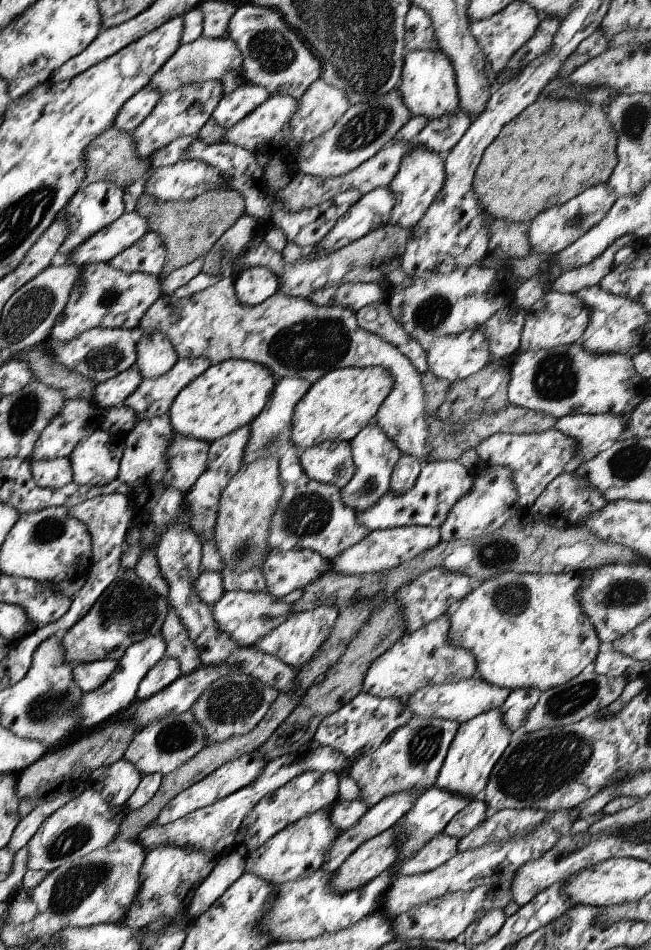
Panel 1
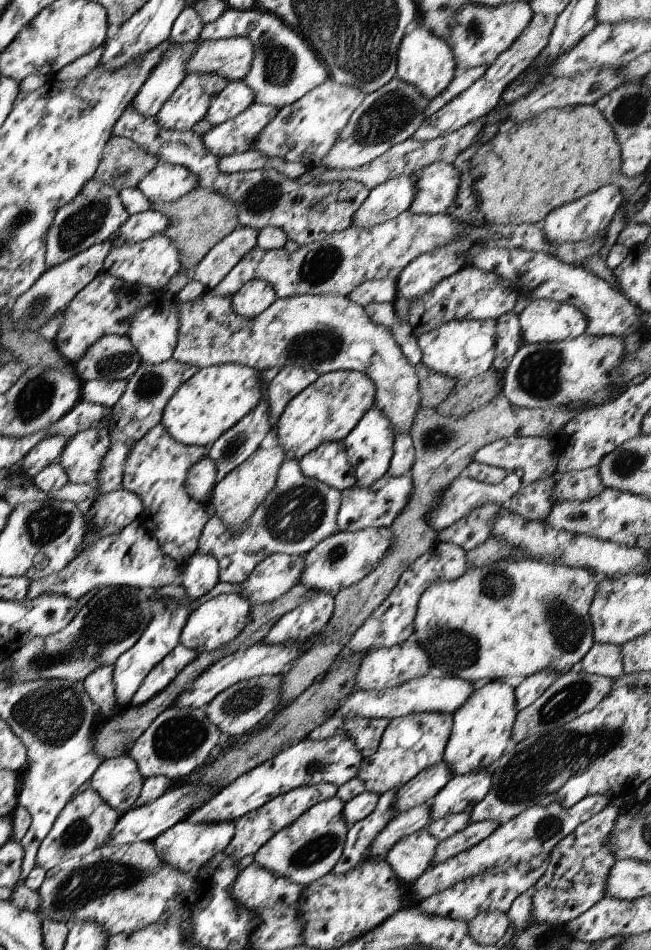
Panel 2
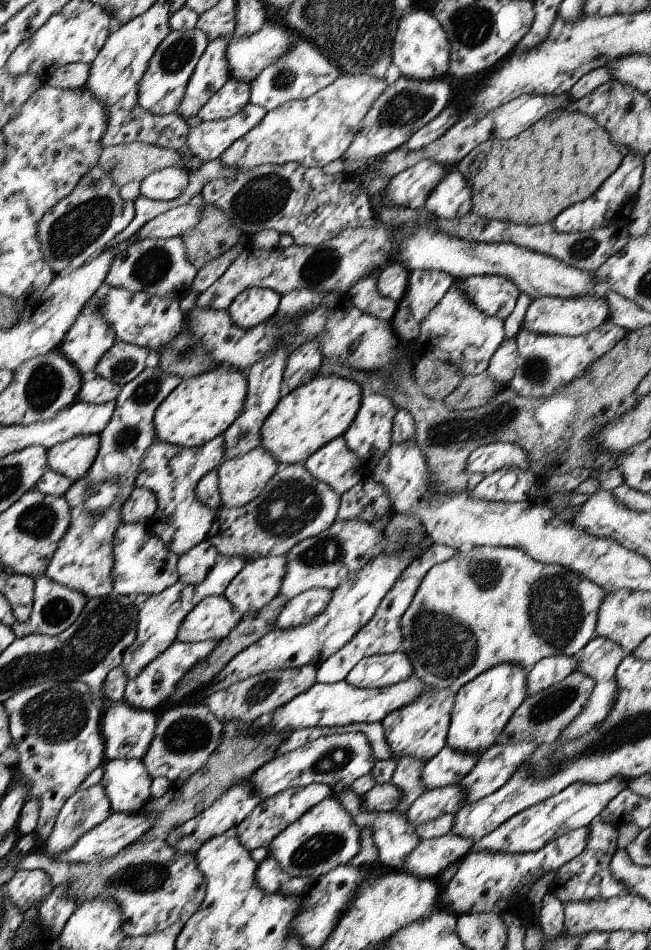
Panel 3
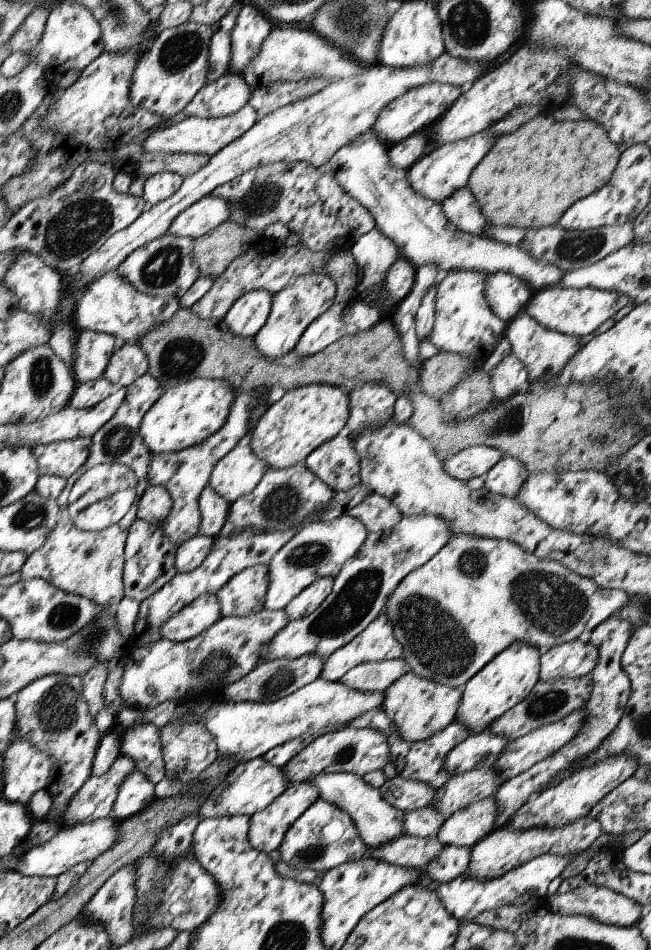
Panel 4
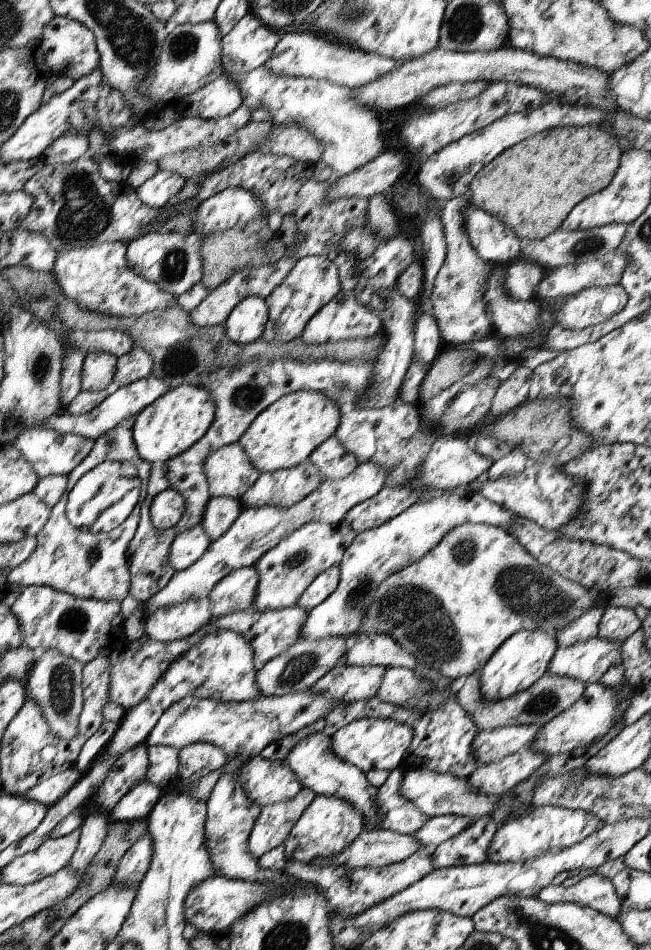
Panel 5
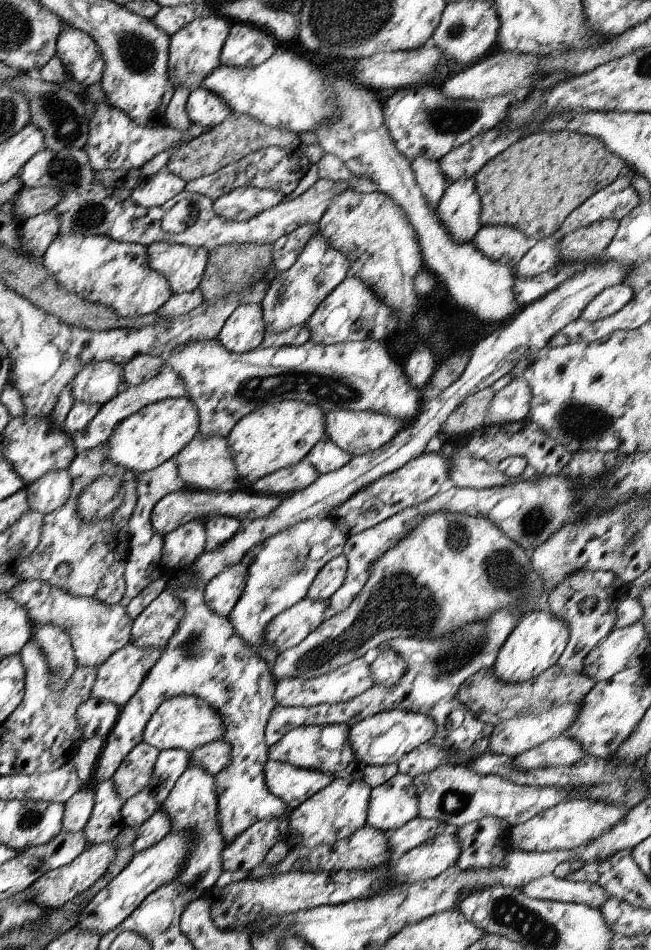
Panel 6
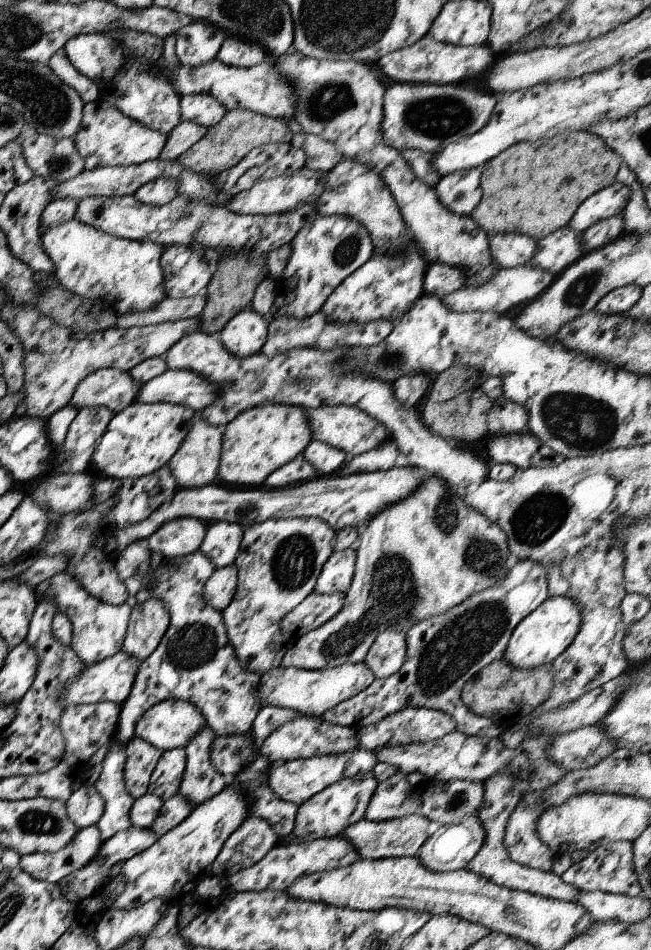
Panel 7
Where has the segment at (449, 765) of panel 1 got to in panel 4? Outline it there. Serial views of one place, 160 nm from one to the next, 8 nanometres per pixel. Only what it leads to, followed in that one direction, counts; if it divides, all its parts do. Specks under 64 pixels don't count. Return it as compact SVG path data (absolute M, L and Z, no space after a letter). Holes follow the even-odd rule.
M514 642L496 654L481 670L478 670L464 685L454 721L471 733L480 733L506 710L524 699L538 681L538 651L525 643Z

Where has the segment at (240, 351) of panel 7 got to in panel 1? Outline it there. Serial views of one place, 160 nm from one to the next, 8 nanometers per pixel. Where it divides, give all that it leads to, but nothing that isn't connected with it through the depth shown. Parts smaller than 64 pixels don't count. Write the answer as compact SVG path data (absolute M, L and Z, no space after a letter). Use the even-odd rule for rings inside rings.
M249 267L235 276L236 299L245 306L255 306L278 290L276 276L265 267Z

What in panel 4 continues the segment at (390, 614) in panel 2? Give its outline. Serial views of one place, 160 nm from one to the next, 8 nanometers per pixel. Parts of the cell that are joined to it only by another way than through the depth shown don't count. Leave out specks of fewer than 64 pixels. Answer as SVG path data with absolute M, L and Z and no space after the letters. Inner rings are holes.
M381 612L353 640L323 660L319 677L338 681L345 671L359 663L396 659L401 654L402 646L393 636L392 624Z

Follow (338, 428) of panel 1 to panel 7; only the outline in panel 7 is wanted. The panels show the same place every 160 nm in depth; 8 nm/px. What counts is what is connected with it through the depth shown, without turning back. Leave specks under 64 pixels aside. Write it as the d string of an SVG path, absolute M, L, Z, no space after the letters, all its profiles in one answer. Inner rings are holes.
M261 403L241 411L222 431L216 482L232 488L255 488L280 466L301 455L313 438L306 410L297 405Z

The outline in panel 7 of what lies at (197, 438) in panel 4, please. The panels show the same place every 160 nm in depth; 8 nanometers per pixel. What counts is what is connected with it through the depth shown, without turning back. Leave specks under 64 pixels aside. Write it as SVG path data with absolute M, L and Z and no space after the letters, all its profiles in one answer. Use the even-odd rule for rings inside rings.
M135 403L126 406L109 419L90 456L88 470L121 480L155 472L177 452L196 416L188 406L171 403Z

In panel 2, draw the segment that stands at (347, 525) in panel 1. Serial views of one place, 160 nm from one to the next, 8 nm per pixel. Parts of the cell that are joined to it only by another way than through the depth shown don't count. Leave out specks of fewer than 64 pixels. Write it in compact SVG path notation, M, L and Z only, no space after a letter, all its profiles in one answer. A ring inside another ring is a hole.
M286 458L277 469L273 488L267 493L263 502L257 506L248 520L244 522L241 530L237 533L230 533L222 525L221 519L213 515L207 519L205 526L201 529L196 544L196 552L200 555L211 555L217 561L219 581L239 585L251 574L253 567L270 554L304 555L318 542L323 541L325 537L339 532L336 514L342 499L343 492L327 486L324 482L307 478L301 472L297 460Z

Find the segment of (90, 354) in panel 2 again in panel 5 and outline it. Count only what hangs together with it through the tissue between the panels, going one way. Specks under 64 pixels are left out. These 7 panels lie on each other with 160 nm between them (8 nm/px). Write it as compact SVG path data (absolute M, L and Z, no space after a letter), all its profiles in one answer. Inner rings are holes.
M133 347L120 357L116 357L116 365L110 385L114 388L128 385L140 378L145 378L154 370L154 360L144 350Z

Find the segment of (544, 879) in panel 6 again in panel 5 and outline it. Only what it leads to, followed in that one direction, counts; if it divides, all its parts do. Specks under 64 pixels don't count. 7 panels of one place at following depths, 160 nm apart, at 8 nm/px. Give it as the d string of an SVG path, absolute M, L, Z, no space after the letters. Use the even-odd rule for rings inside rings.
M589 875L571 886L547 885L535 898L545 904L575 903L589 907L605 916L616 919L621 912L620 900L617 898L612 882L601 875Z

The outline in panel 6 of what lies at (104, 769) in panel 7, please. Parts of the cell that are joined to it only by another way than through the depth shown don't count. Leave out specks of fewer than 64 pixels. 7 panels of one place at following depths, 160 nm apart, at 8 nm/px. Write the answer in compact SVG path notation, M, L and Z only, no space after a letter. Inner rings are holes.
M111 779L92 785L94 789L94 803L82 828L86 846L111 842L124 825L120 815L123 804L117 796Z

